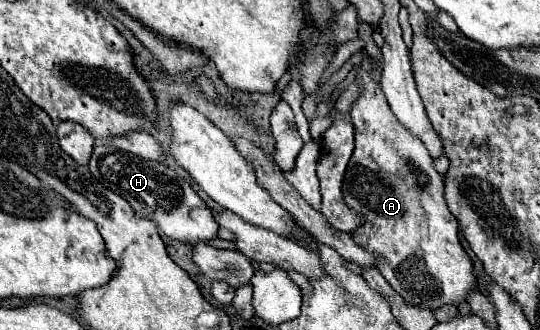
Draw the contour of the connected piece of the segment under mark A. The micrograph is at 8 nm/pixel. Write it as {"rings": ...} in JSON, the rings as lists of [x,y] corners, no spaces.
{"rings":[[[369,55],[363,57],[363,63],[353,67],[353,71],[357,73],[355,83],[363,85],[363,91],[351,103],[351,123],[355,125],[355,151],[347,165],[343,197],[367,221],[357,233],[353,233],[353,239],[363,249],[369,249],[369,253],[377,253],[379,257],[383,257],[377,269],[409,305],[427,309],[437,309],[447,303],[455,305],[459,301],[465,301],[467,291],[475,289],[477,285],[473,275],[473,263],[459,243],[457,219],[447,209],[443,197],[443,177],[435,171],[433,159],[429,157],[425,145],[421,145],[421,141],[409,129],[405,129],[405,125],[401,125],[389,109],[381,83],[371,75],[373,69],[375,63]]]}

